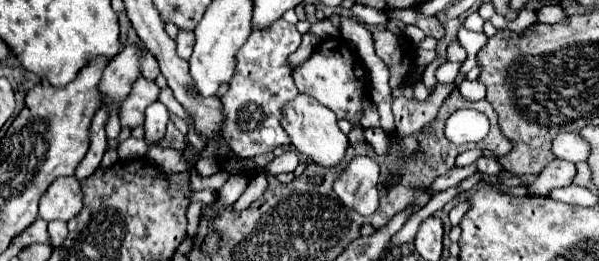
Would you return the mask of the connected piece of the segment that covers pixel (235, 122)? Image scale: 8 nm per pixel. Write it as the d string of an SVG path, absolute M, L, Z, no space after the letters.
M277 19L267 27L267 31L253 29L247 43L241 47L241 51L237 51L237 71L231 79L229 91L223 95L225 135L231 139L231 147L237 157L251 159L289 143L289 137L279 119L283 103L297 97L299 93L287 61L299 45L301 33L297 27L285 19Z

